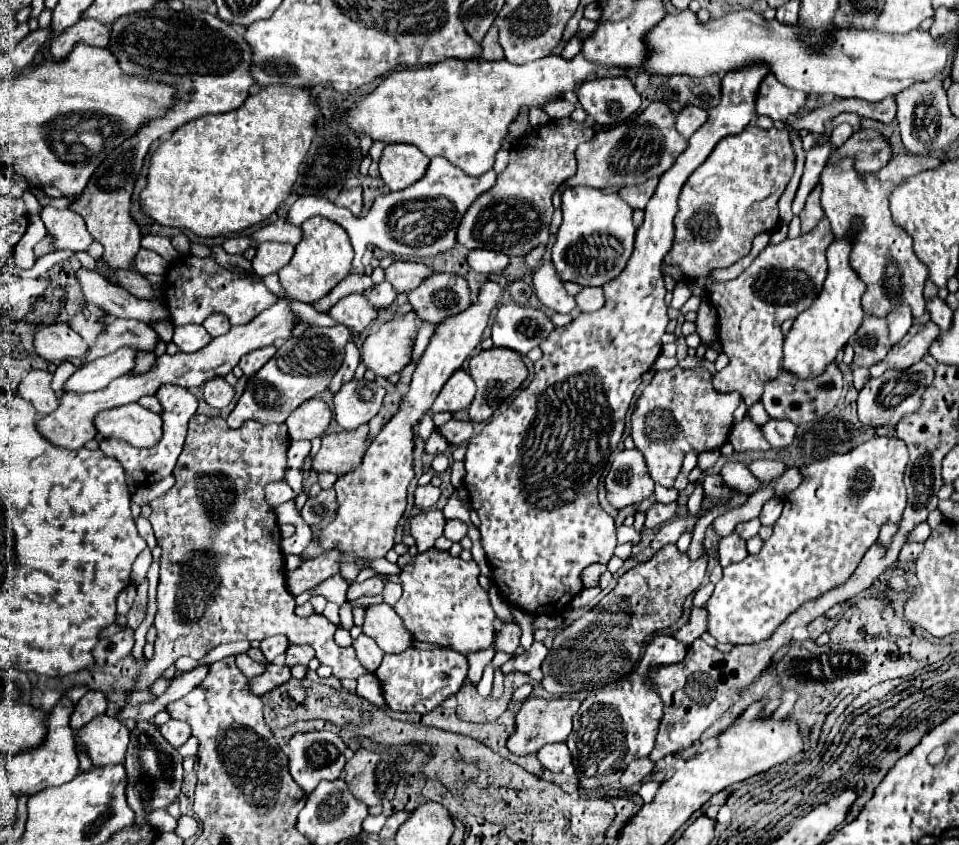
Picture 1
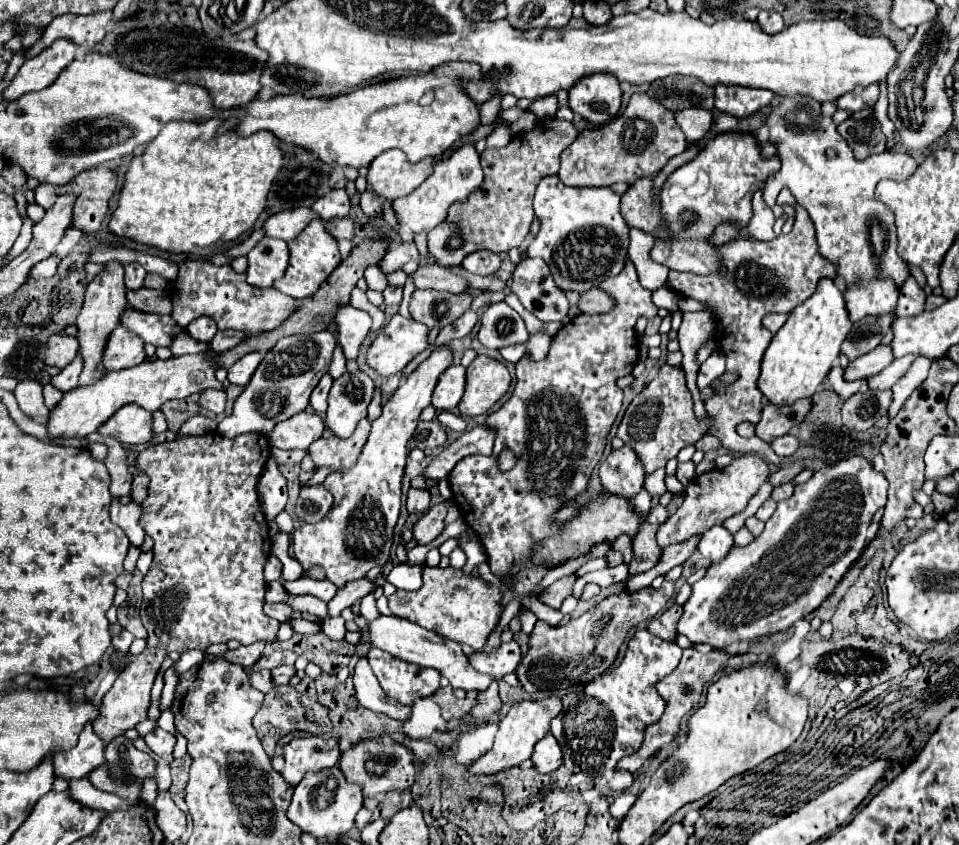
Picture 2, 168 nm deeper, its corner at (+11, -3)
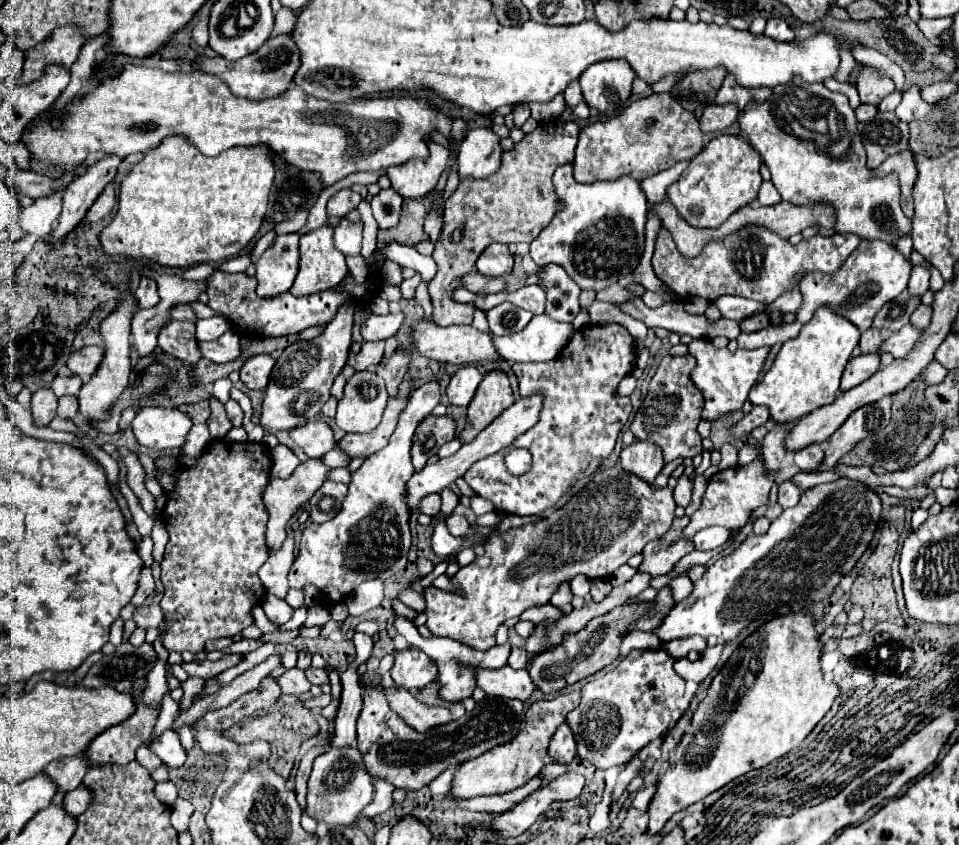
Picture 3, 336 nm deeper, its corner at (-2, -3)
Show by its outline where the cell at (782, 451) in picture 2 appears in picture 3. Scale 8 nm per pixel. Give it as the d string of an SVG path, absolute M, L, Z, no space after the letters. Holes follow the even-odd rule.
M812 443L800 451L794 451L794 463L802 471L814 471L822 459L824 459L824 451L818 443Z

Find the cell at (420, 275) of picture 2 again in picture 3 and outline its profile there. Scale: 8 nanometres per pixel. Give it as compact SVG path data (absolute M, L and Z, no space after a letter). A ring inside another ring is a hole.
M478 271L466 273L458 281L460 281L460 287L464 287L464 289L468 289L472 293L478 293L478 295L500 293L506 287L504 277L486 277L486 275L480 275Z

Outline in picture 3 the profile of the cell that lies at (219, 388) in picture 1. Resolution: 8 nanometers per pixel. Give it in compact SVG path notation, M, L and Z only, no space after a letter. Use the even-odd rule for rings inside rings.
M230 399L226 405L226 413L228 413L228 419L232 421L232 425L236 425L236 427L240 427L242 425L242 409L240 409L240 405L234 401L234 399Z

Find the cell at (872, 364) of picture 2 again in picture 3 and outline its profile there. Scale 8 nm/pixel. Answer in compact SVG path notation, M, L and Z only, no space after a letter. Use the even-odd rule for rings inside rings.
M868 353L868 355L860 355L856 359L850 359L848 365L846 365L846 369L844 369L840 389L848 391L848 389L864 383L878 369L880 369L880 355L878 353Z

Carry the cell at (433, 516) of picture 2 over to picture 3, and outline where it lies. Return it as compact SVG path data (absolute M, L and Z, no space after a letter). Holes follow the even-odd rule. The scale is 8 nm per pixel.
M452 513L452 515L446 519L446 529L448 529L454 537L462 537L462 535L470 529L470 523L466 521L466 517Z

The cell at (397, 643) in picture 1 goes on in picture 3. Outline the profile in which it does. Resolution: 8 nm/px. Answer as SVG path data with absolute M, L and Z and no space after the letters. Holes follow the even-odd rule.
M474 667L476 685L492 697L508 697L508 699L520 699L526 701L532 691L534 683L530 683L530 675L526 669L514 671L512 667L500 667L500 669L484 669Z

